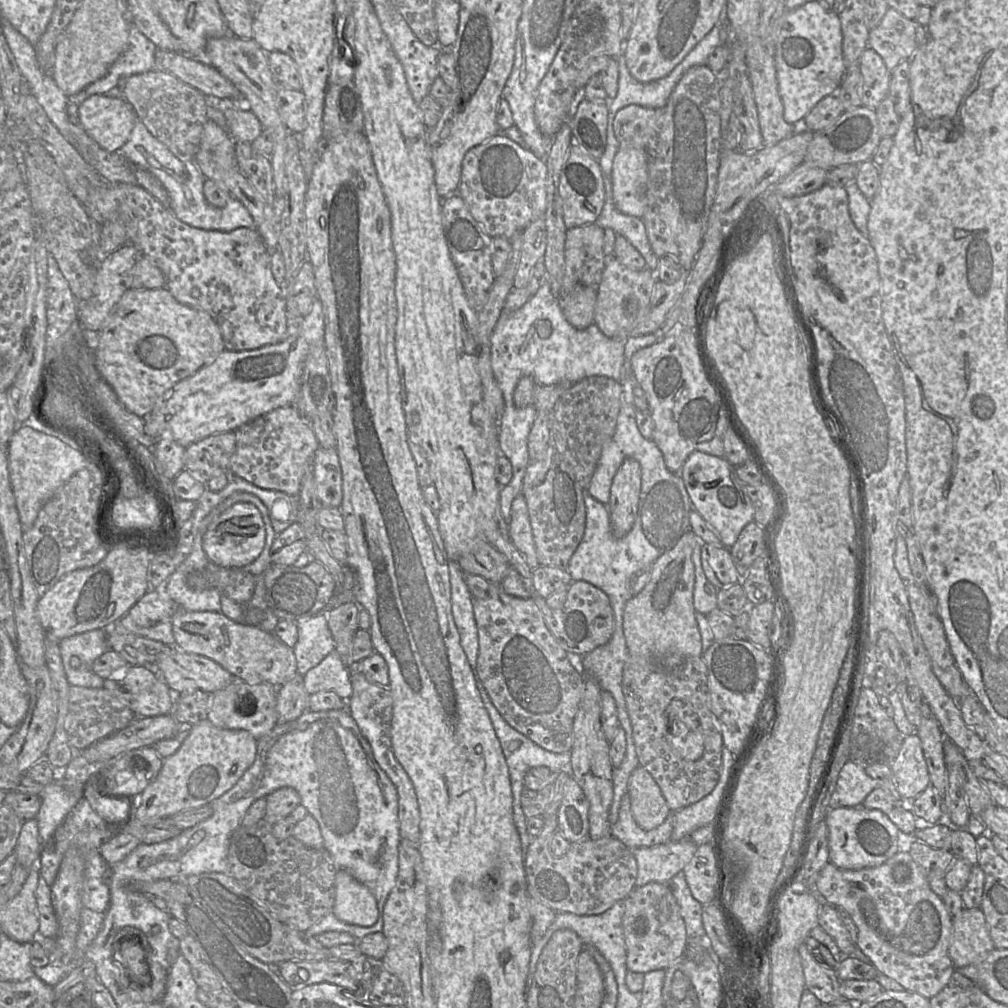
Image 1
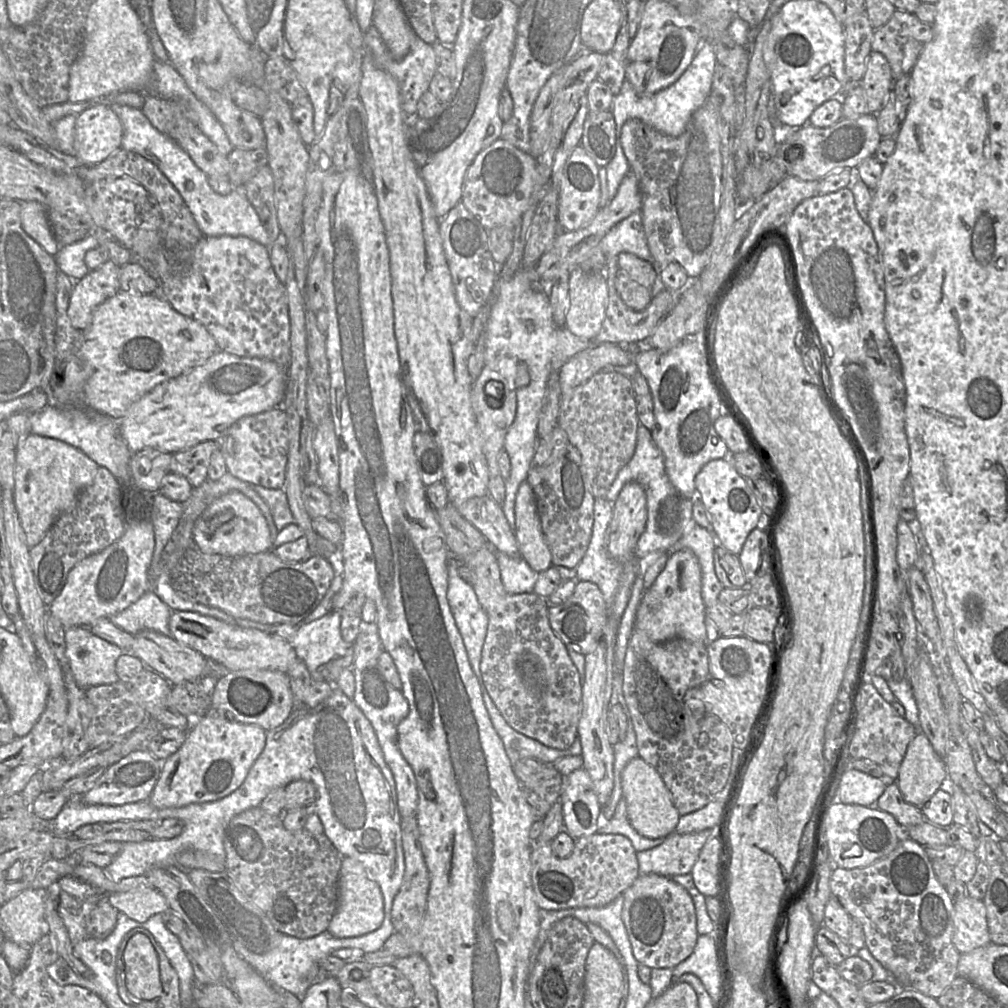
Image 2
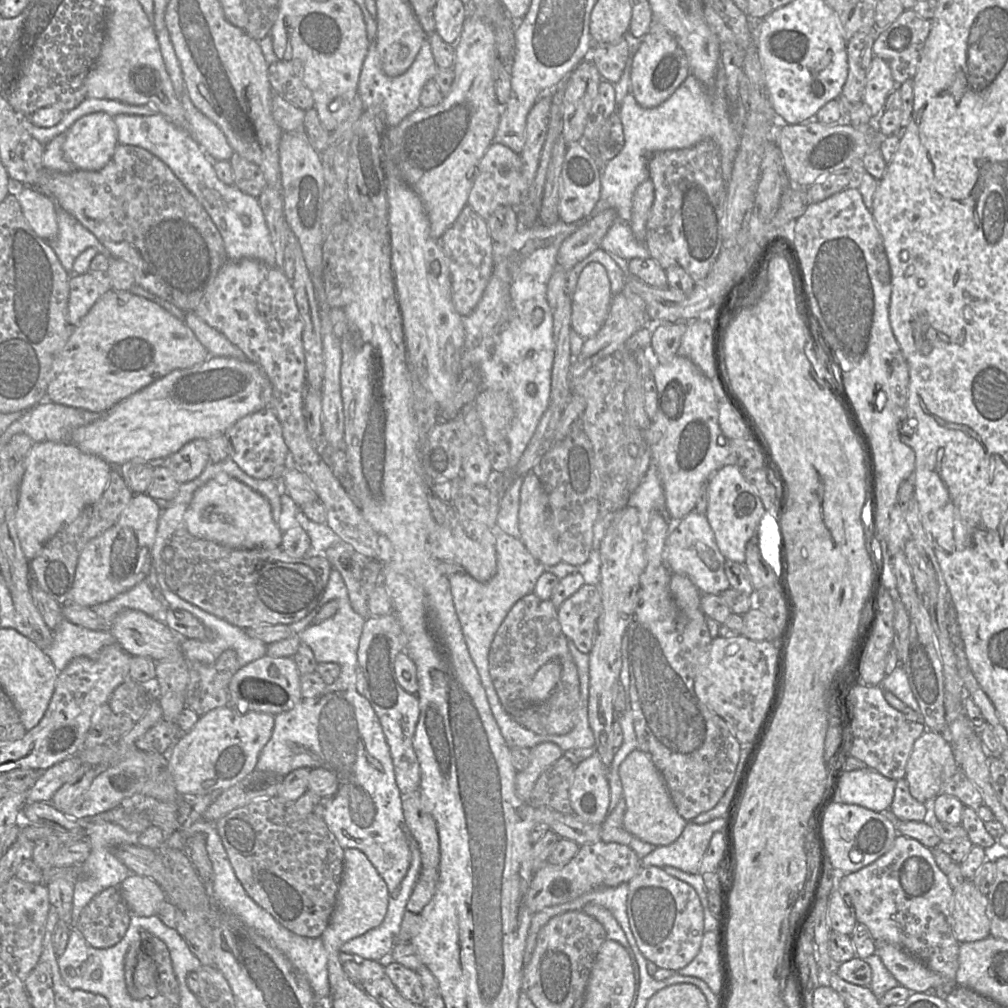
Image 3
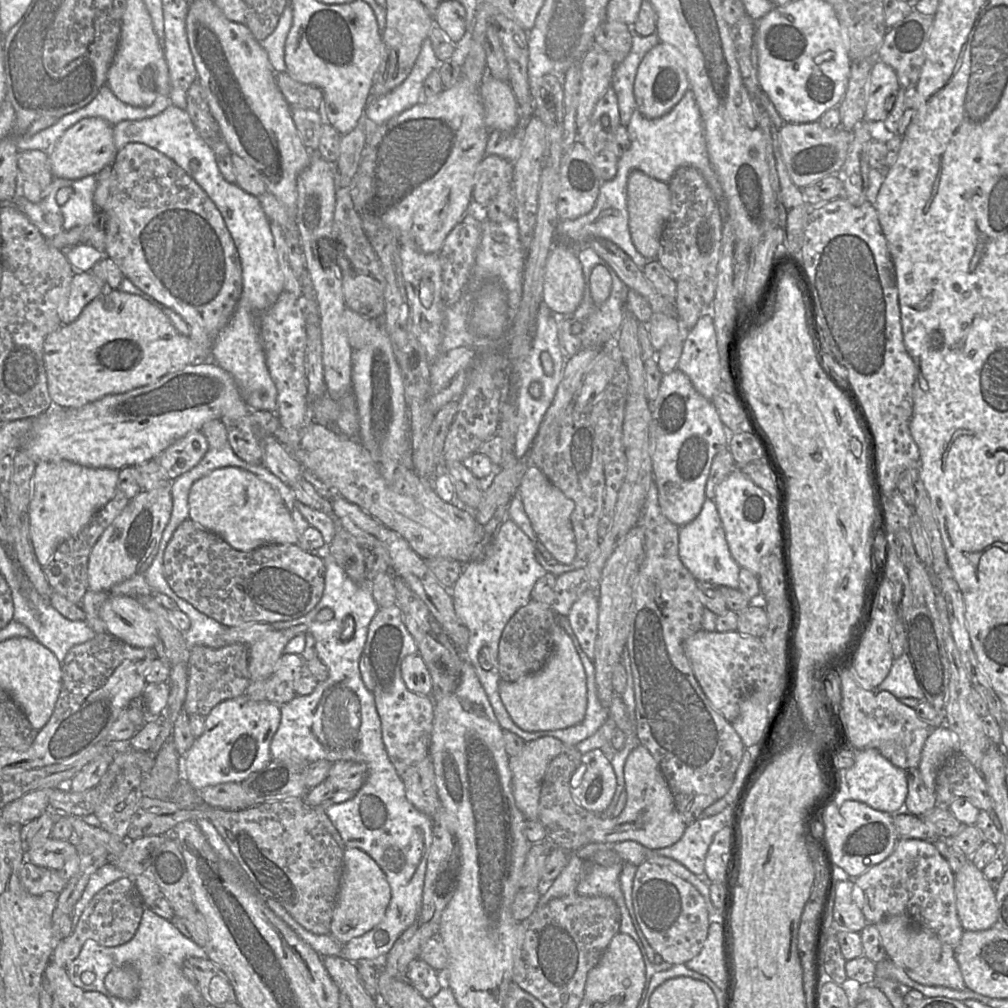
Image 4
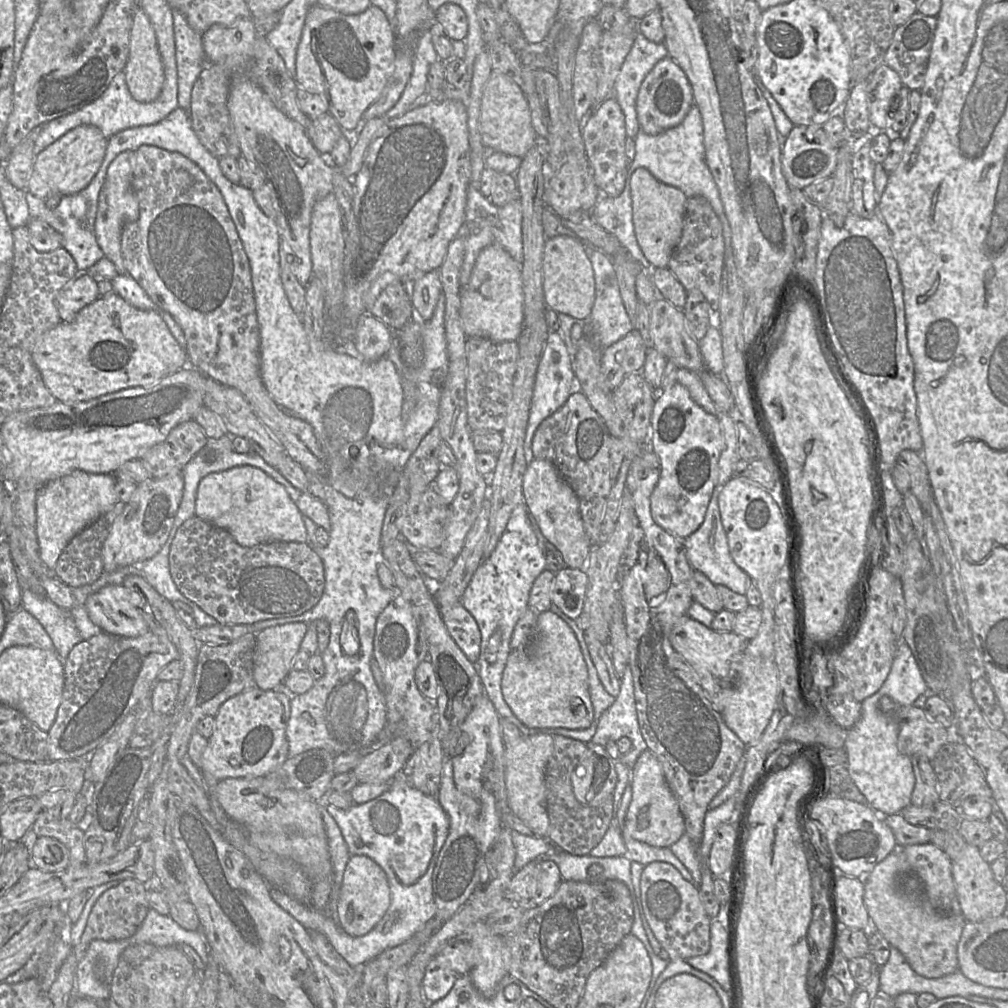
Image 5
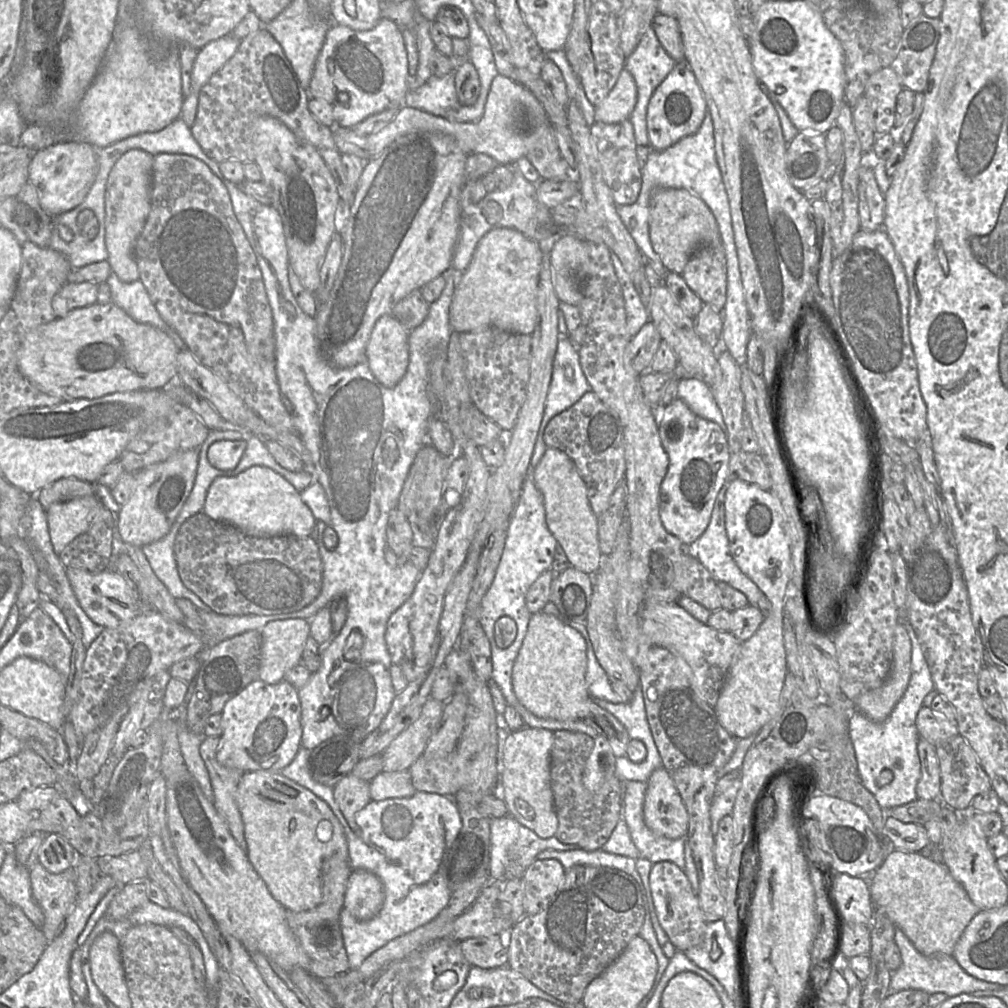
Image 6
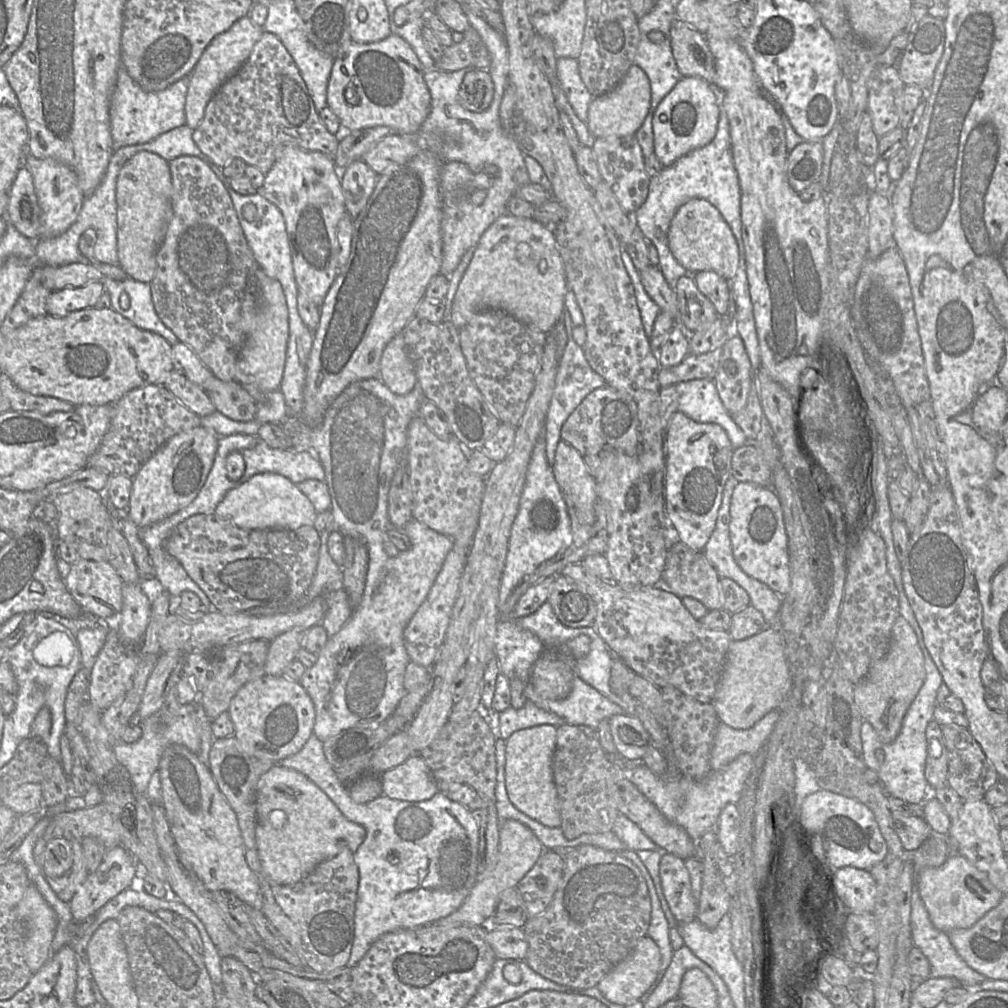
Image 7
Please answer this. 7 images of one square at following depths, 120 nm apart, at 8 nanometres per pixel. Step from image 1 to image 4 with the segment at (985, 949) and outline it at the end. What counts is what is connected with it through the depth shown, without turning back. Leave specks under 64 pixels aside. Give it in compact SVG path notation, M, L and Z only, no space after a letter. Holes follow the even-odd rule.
M970 860L955 877L956 908L964 931L983 931L997 924L995 889Z

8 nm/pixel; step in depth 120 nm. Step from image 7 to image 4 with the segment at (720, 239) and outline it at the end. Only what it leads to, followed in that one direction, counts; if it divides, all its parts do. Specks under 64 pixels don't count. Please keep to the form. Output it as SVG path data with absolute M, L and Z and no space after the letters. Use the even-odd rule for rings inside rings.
M634 170L628 179L627 206L629 228L637 251L650 260L656 260L663 228L671 215L671 193L668 183L654 179L640 170Z

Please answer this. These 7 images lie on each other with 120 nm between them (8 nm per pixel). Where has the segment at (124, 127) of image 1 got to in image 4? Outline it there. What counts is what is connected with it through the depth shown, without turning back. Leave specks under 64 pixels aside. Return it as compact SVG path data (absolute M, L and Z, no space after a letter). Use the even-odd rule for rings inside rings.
M84 118L69 127L48 151L50 169L53 176L70 180L97 175L112 164L117 151L113 139L113 126L101 118Z

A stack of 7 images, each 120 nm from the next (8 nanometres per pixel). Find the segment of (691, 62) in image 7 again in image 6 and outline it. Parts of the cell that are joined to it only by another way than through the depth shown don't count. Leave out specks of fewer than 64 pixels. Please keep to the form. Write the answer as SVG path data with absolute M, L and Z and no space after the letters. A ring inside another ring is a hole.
M657 14L651 27L664 50L677 62L685 62L681 31L676 17Z

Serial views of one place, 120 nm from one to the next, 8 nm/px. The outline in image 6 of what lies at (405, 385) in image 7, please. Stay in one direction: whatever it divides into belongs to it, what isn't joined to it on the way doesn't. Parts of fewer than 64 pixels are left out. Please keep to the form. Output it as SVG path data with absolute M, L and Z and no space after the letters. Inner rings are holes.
M383 315L373 327L365 354L365 363L377 381L385 387L395 386L405 375L409 364L408 332L394 317Z

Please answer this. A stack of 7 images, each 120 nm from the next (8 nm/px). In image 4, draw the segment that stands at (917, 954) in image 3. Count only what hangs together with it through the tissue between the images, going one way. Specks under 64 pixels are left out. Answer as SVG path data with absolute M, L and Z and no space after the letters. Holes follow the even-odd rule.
M899 838L893 852L881 863L854 879L864 895L863 915L870 924L907 915L913 925L933 932L956 948L964 929L958 917L955 877L947 860L933 843L921 839Z

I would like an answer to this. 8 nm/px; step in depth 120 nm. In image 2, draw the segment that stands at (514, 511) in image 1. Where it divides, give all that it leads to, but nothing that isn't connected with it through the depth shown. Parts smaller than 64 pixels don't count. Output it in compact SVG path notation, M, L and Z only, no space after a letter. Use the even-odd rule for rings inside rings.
M526 481L521 483L516 495L515 525L520 555L536 572L550 568L551 551L542 533L534 491Z

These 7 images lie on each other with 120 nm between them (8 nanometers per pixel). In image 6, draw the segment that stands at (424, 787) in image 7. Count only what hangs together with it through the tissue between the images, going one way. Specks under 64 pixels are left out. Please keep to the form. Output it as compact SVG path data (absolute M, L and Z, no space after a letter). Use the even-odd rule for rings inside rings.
M408 770L381 772L370 781L370 797L373 801L390 798L407 798L415 794Z

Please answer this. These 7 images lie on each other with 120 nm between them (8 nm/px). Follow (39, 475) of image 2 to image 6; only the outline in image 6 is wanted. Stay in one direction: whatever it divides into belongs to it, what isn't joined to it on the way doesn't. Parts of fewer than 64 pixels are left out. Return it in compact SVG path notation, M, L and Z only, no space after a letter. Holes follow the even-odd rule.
M96 495L84 496L72 499L66 502L52 504L46 511L48 530L57 555L65 549L65 547L76 537L86 532L93 524L93 518L102 509L103 504Z

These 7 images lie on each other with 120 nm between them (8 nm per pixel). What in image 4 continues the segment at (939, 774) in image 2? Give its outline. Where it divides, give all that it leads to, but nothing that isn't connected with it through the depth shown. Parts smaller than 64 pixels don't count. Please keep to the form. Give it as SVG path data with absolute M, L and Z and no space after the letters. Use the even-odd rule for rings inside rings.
M935 728L928 736L921 752L918 769L930 790L935 790L936 775L945 759L958 750L958 736L949 728Z

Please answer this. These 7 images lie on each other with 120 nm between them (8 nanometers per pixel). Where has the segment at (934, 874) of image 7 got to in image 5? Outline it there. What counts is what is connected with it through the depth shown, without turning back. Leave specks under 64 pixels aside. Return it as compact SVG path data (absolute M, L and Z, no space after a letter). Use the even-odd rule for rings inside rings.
M897 847L874 870L865 874L864 903L873 928L879 930L889 944L897 948L911 968L925 978L940 978L959 970L957 946L966 920L960 913L948 914L936 909L924 896L923 885L912 873L902 847Z

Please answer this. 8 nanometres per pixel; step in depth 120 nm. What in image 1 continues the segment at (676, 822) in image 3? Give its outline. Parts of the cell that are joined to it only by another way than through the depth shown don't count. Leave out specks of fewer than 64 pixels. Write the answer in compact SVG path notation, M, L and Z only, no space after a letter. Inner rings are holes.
M637 766L630 774L627 792L632 816L644 830L658 827L671 812L660 787L642 766Z

